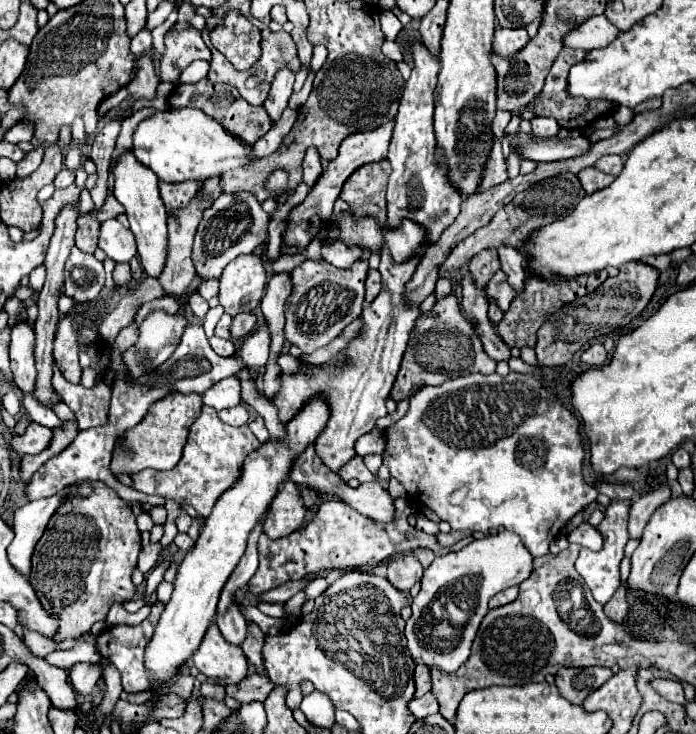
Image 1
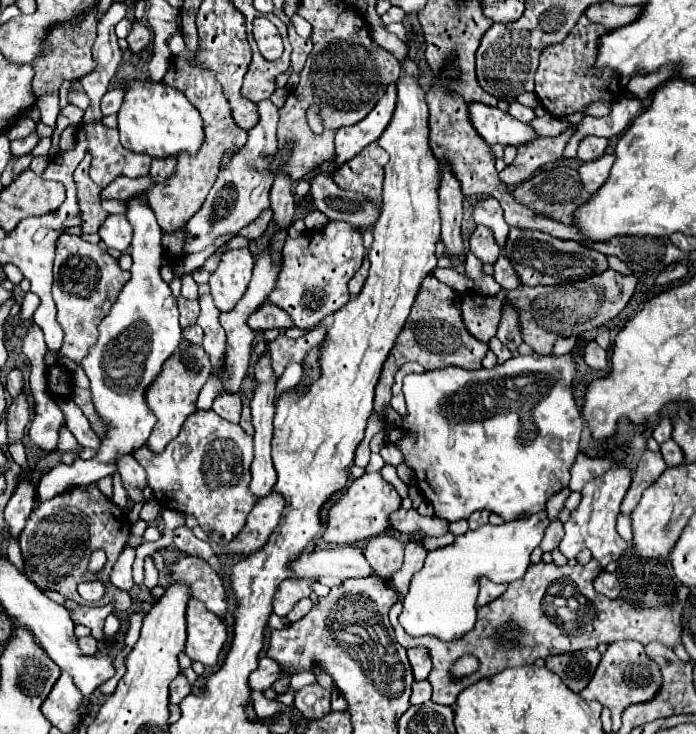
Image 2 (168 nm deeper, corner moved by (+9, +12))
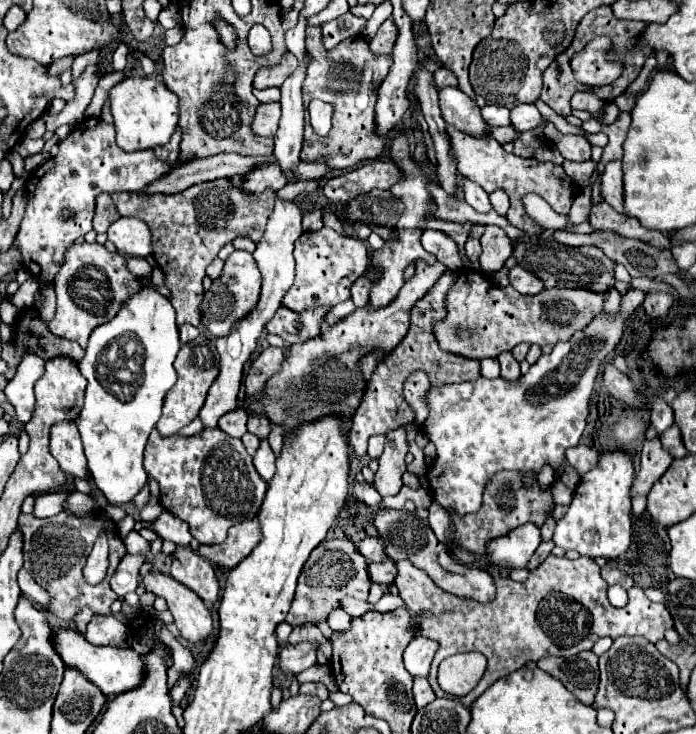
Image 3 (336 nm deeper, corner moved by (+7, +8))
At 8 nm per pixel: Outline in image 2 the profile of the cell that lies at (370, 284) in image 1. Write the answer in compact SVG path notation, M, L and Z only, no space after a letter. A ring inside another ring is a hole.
M364 258L364 264L360 266L360 270L354 274L354 278L352 278L350 284L348 284L348 286L350 286L350 296L352 296L352 298L358 296L358 292L360 292L360 288L364 286L364 280L366 280L366 278L368 278L368 260Z

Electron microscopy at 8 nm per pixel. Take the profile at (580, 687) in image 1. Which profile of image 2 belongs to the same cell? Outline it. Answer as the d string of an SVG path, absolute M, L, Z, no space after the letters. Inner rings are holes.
M580 650L572 654L560 654L560 656L548 656L546 658L546 668L552 670L562 678L562 682L572 690L580 692L588 686L590 678L594 676L594 670L600 662L600 652L598 650Z

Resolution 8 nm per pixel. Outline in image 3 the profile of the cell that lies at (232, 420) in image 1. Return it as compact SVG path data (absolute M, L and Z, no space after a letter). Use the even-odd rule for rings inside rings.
M236 408L232 412L226 412L220 420L218 420L218 426L234 436L234 438L242 438L246 434L246 420L248 420L248 414L244 408Z

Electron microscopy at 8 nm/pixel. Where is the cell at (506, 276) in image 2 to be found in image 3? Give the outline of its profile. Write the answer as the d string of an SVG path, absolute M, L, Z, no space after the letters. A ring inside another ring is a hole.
M514 266L510 272L508 272L508 280L510 280L510 286L514 290L518 290L520 294L538 294L542 292L542 282L532 274L532 272L526 272L524 268L520 266Z

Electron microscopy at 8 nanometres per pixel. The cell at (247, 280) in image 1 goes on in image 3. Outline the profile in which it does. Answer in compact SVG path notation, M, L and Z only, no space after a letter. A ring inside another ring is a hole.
M234 250L224 262L222 274L212 282L212 288L206 292L206 300L202 302L202 322L214 336L224 336L230 332L232 324L242 320L258 302L260 296L260 270L250 252Z

